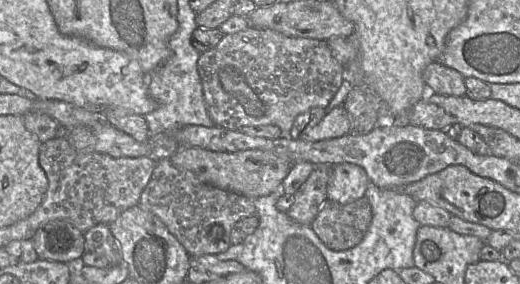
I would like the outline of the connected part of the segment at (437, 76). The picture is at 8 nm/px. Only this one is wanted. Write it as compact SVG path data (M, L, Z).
M439 61L426 66L423 79L428 91L447 96L464 96L467 94L465 77Z

